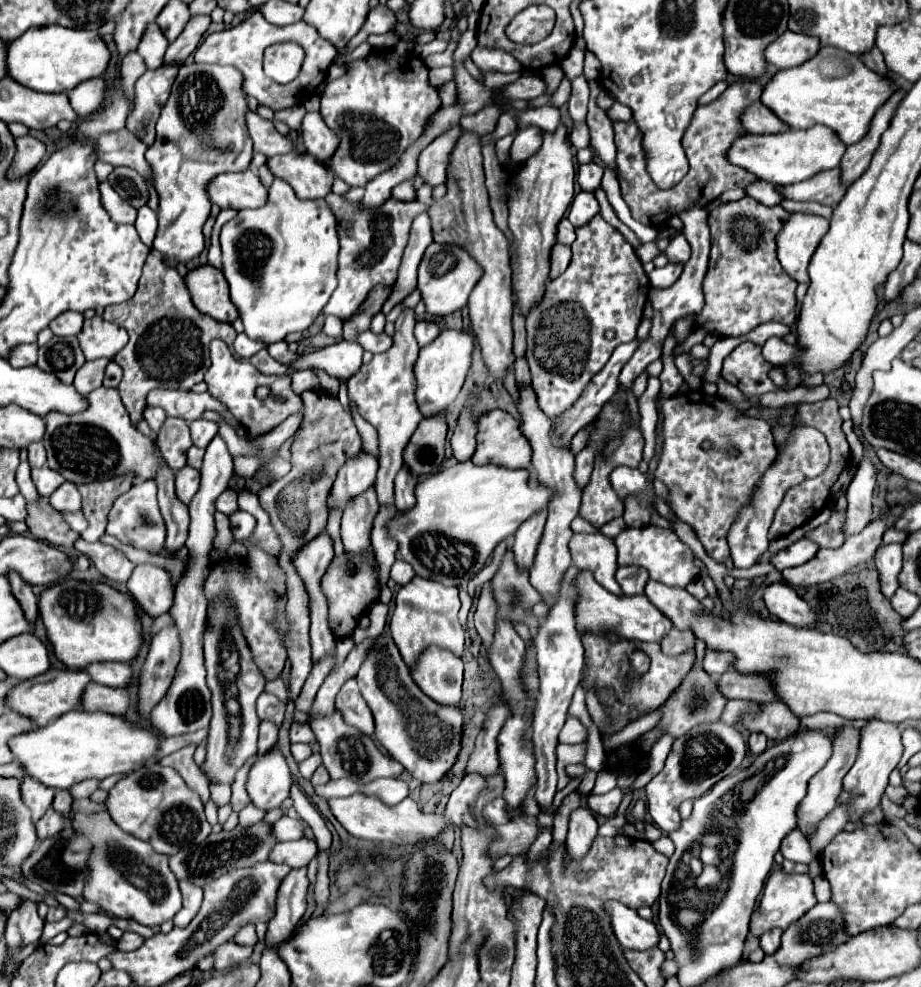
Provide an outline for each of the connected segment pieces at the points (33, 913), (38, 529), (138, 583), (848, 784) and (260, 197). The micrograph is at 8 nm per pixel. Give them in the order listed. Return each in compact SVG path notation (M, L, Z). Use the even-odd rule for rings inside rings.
M23 900L21 908L11 912L7 920L5 942L9 952L33 944L35 940L39 940L41 932L43 932L43 920L37 914L37 904L33 900Z
M39 496L37 502L27 504L25 524L37 540L45 538L45 542L55 546L71 548L79 538L79 534L71 530L69 524L63 520L63 514L49 504L49 498L43 496Z
M137 564L127 582L127 588L137 600L139 608L157 618L173 606L175 584L177 580L167 568L155 564Z
M877 718L867 720L867 724L861 728L861 748L859 748L857 762L853 764L853 768L843 778L843 790L849 790L853 794L853 798L849 802L851 822L859 822L859 818L867 810L879 806L879 800L881 800L885 786L887 786L887 778L889 778L891 770L899 764L901 754L903 754L901 728L895 724L881 722Z
M251 170L235 172L235 174L221 174L209 186L209 198L213 204L221 208L261 208L267 204L267 188L259 180L259 176Z

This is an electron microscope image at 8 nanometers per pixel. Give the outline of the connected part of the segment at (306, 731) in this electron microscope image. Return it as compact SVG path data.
M293 722L290 728L290 742L297 743L306 741L311 744L313 752L319 752L319 744L308 723Z

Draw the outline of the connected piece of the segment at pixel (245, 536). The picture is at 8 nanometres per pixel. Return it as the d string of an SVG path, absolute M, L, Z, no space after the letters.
M235 510L231 516L229 516L229 522L231 522L231 532L233 532L233 540L239 540L239 542L249 542L253 530L255 530L255 518L249 514L249 512L243 512L243 510Z

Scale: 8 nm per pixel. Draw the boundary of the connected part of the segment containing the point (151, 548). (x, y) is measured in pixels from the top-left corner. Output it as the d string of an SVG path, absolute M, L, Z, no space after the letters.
M135 480L133 486L121 494L111 512L109 512L109 522L107 522L107 534L117 536L121 542L131 544L135 548L143 548L151 554L159 552L165 542L165 522L157 506L157 484L155 480Z

